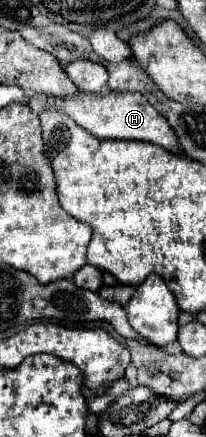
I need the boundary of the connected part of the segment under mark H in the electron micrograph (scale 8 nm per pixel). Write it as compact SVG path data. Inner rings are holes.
M110 92L108 96L80 94L72 100L54 100L44 94L32 94L30 108L36 114L52 104L58 110L64 110L78 126L86 128L100 140L144 140L156 146L164 146L166 150L180 150L180 142L174 128L162 114L156 112L156 108L140 92Z

